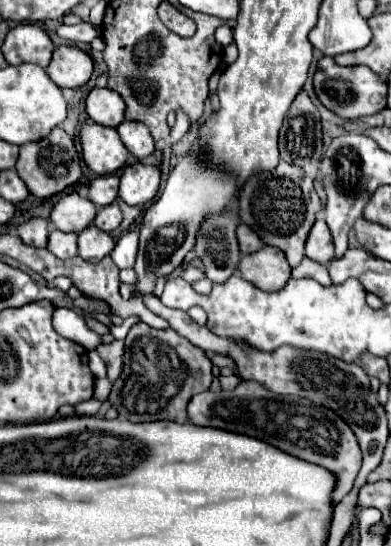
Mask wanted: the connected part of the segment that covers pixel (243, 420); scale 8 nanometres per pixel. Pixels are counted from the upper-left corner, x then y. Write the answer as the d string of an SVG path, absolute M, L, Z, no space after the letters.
M242 380L234 390L200 392L188 402L188 418L196 426L212 426L220 430L230 430L264 440L292 456L306 462L328 468L336 474L336 492L332 496L338 504L352 488L356 474L362 466L362 452L358 440L350 426L330 408L324 408L308 398L282 396L266 390L260 382Z

